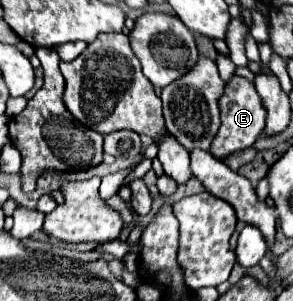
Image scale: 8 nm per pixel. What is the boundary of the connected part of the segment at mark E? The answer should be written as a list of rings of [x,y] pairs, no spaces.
[[[232,75],[232,79],[224,85],[224,93],[218,103],[220,103],[222,125],[216,133],[216,137],[212,139],[210,153],[216,159],[224,159],[232,153],[238,153],[238,151],[254,145],[254,141],[258,139],[258,135],[264,131],[264,125],[266,125],[266,107],[262,103],[258,91],[254,89],[254,83],[250,79],[238,77],[238,75]]]

